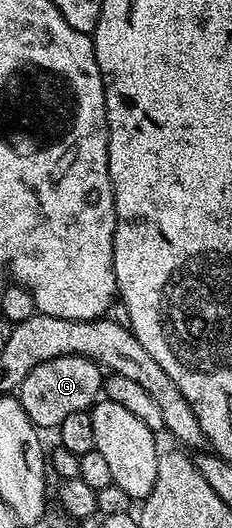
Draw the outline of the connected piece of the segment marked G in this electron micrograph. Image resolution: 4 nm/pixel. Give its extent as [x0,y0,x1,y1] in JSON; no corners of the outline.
[18,355,106,429]

